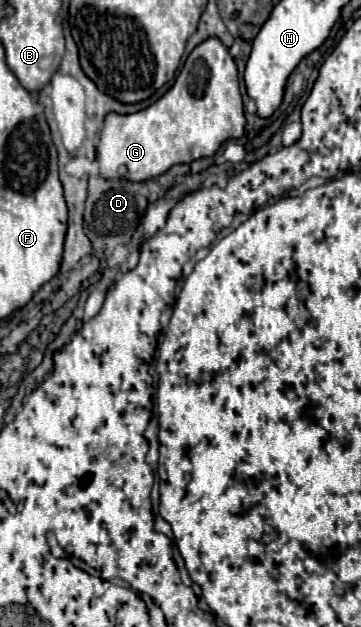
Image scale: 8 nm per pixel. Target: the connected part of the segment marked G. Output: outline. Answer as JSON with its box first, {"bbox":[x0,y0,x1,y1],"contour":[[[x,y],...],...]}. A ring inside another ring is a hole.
{"bbox":[97,37,245,181],"contour":[[[209,37],[187,55],[185,65],[179,71],[173,87],[159,101],[137,113],[127,113],[127,115],[109,113],[105,117],[105,127],[97,143],[97,161],[101,175],[107,179],[125,177],[129,181],[145,181],[165,173],[171,165],[189,163],[199,157],[211,157],[223,141],[241,137],[243,129],[245,129],[245,117],[243,117],[243,101],[239,91],[235,59],[217,37]]]}

